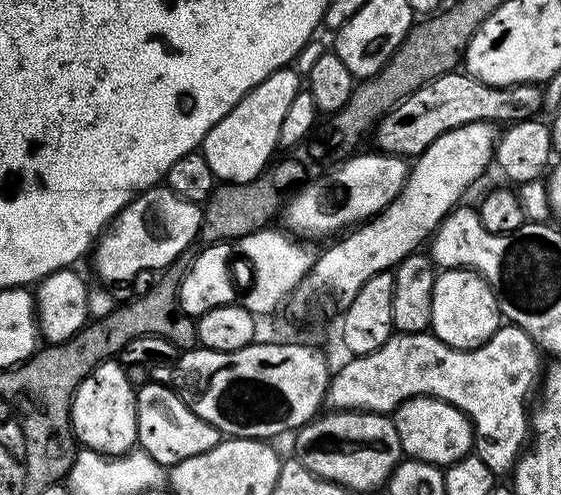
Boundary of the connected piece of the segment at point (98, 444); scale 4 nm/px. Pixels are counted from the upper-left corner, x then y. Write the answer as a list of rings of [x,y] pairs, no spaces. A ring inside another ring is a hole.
[[[109,360],[96,366],[72,397],[72,432],[81,447],[100,454],[119,456],[137,445],[136,390],[128,383],[129,371],[119,361]]]

